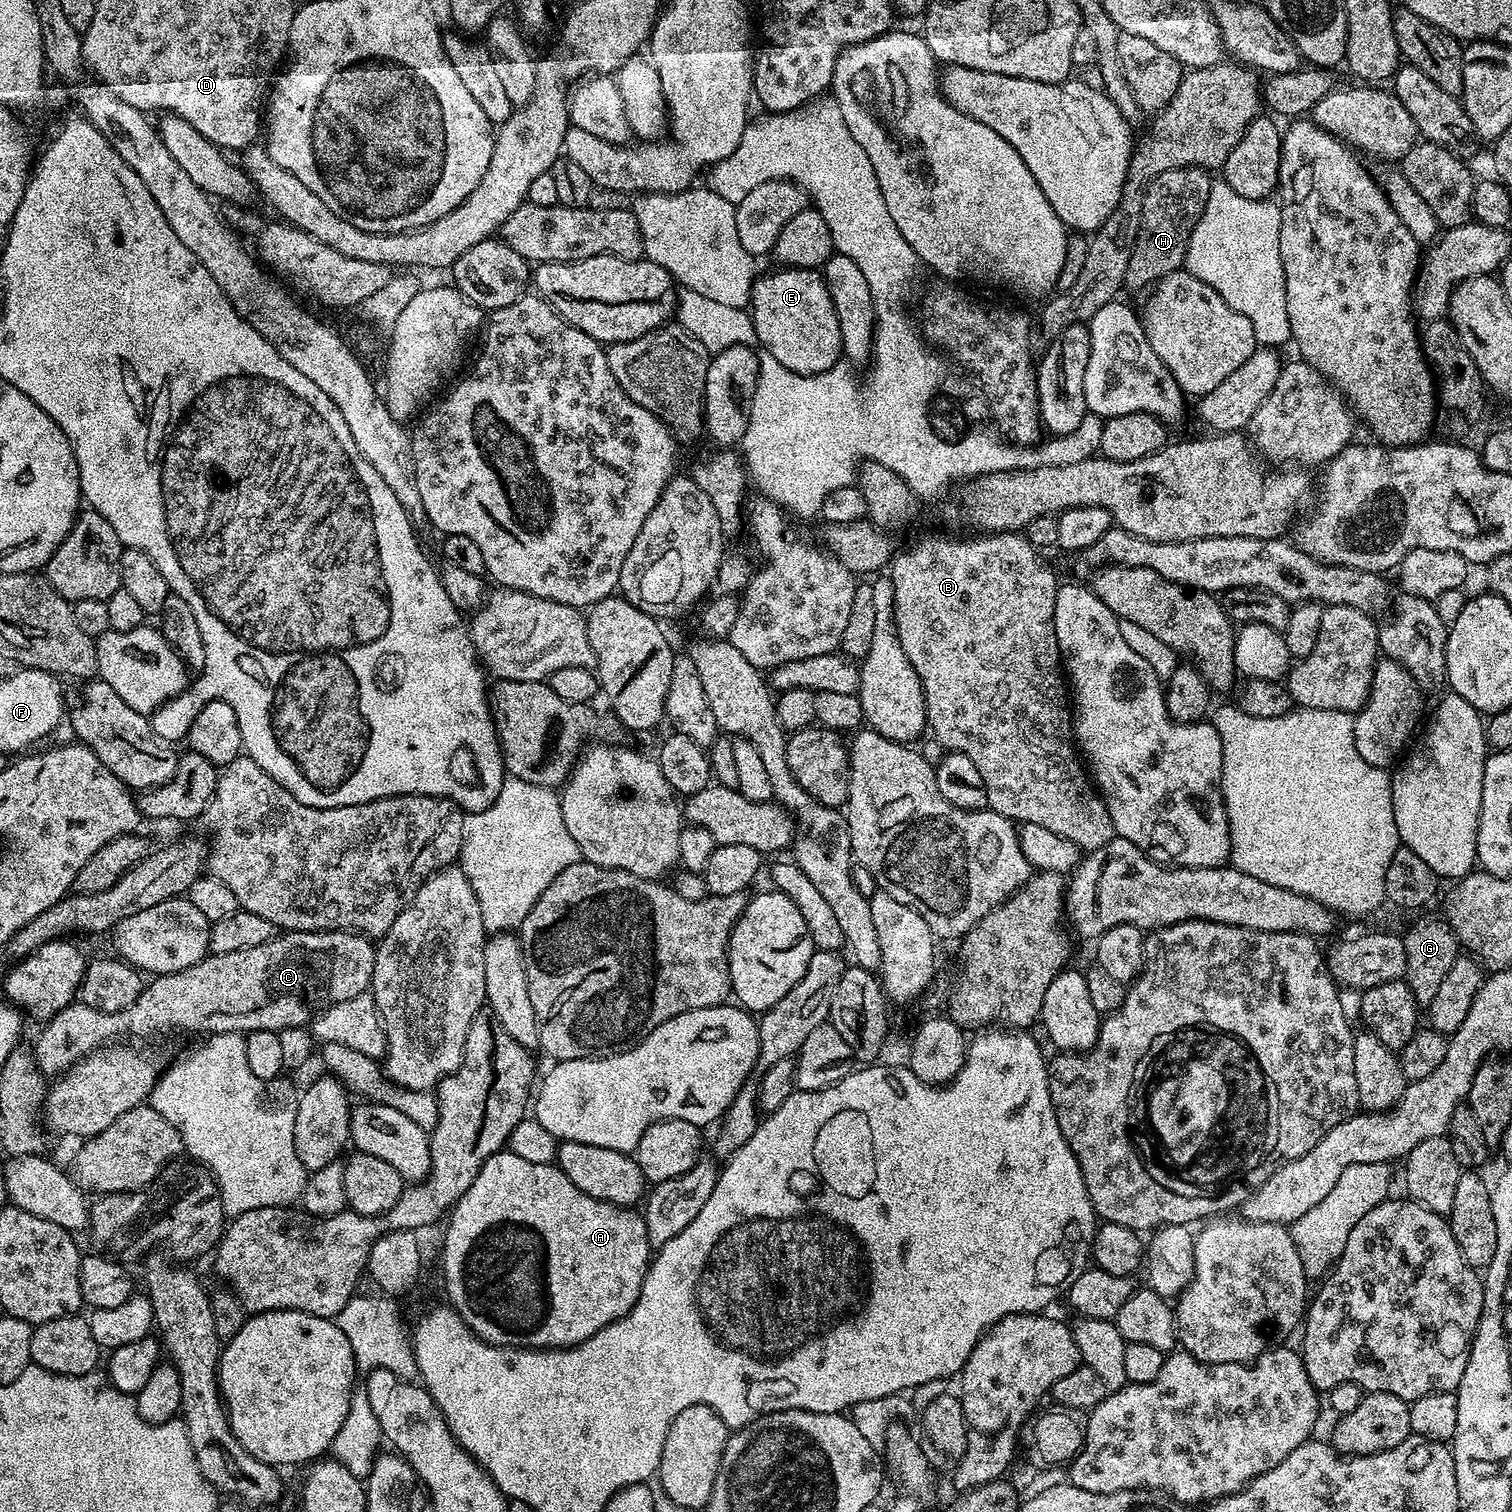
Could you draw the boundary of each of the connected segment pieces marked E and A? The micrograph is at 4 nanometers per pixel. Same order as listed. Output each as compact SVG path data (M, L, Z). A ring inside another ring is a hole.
M781 267L780 272L757 275L752 281L752 299L750 315L754 340L763 351L774 354L786 370L794 370L803 376L813 376L819 372L830 370L842 356L840 346L840 323L834 310L834 302L830 290L826 290L823 275L814 268Z
M507 1150L495 1152L484 1163L482 1170L478 1170L474 1182L470 1182L470 1190L466 1190L466 1194L462 1194L462 1198L451 1209L447 1224L448 1229L444 1232L444 1253L440 1256L440 1264L444 1267L444 1292L448 1295L447 1303L479 1340L511 1348L573 1348L575 1344L586 1342L586 1338L598 1334L598 1330L610 1326L615 1320L621 1320L623 1316L628 1315L634 1302L638 1302L638 1294L642 1294L642 1282L654 1255L654 1249L648 1243L646 1222L639 1211L599 1200L590 1194L582 1194L582 1190L574 1186L574 1182L566 1178L566 1174L562 1174L562 1170L556 1167L555 1163L539 1165L526 1162Z

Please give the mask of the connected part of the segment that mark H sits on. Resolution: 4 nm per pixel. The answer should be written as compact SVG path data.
M1171 168L1159 172L1148 183L1142 198L1142 220L1134 242L1134 254L1130 254L1130 266L1126 266L1124 288L1127 291L1143 293L1171 272L1185 267L1190 234L1206 210L1206 198L1210 198L1214 183L1213 177L1208 176L1211 175L1203 168Z

